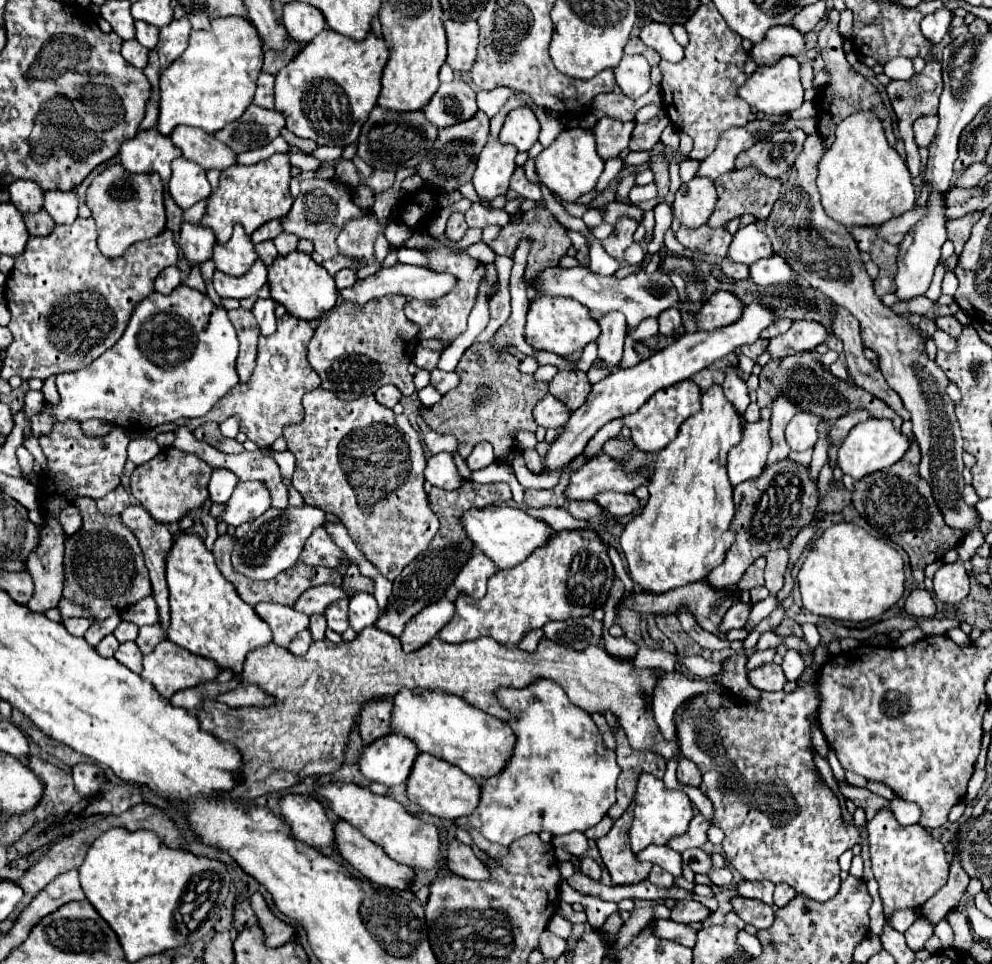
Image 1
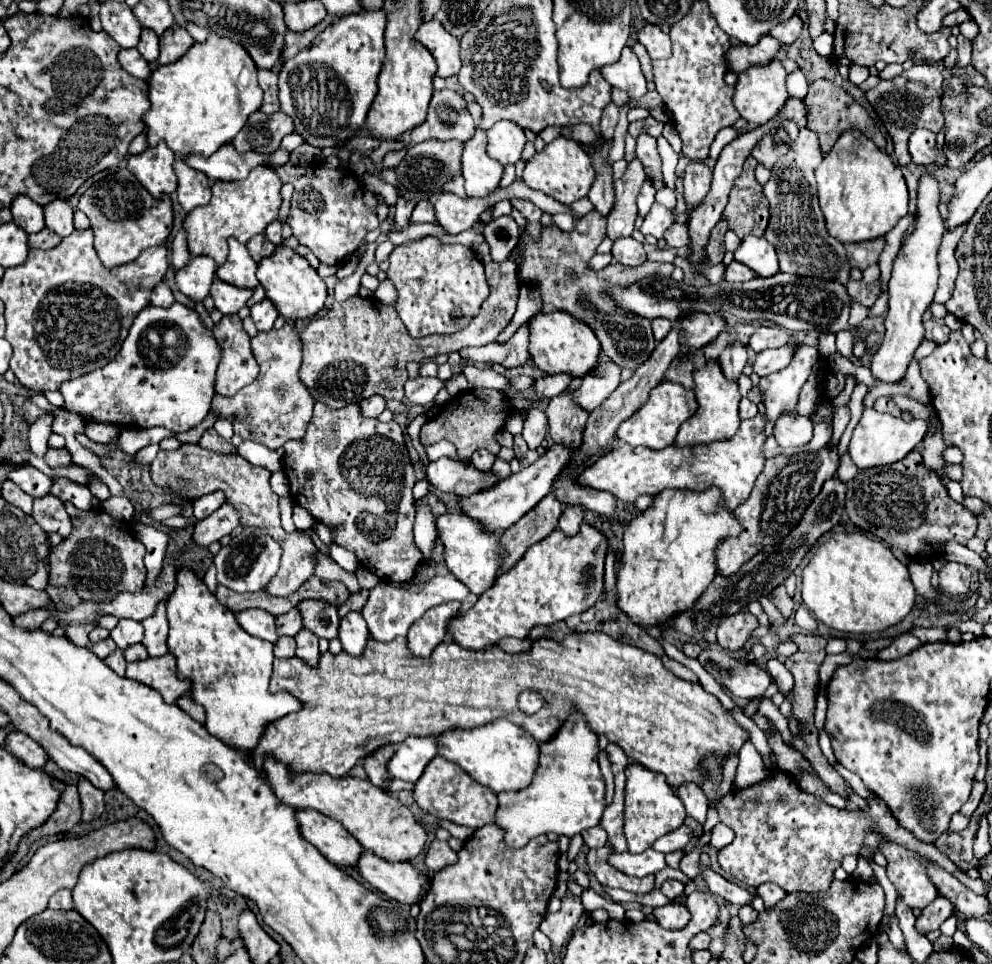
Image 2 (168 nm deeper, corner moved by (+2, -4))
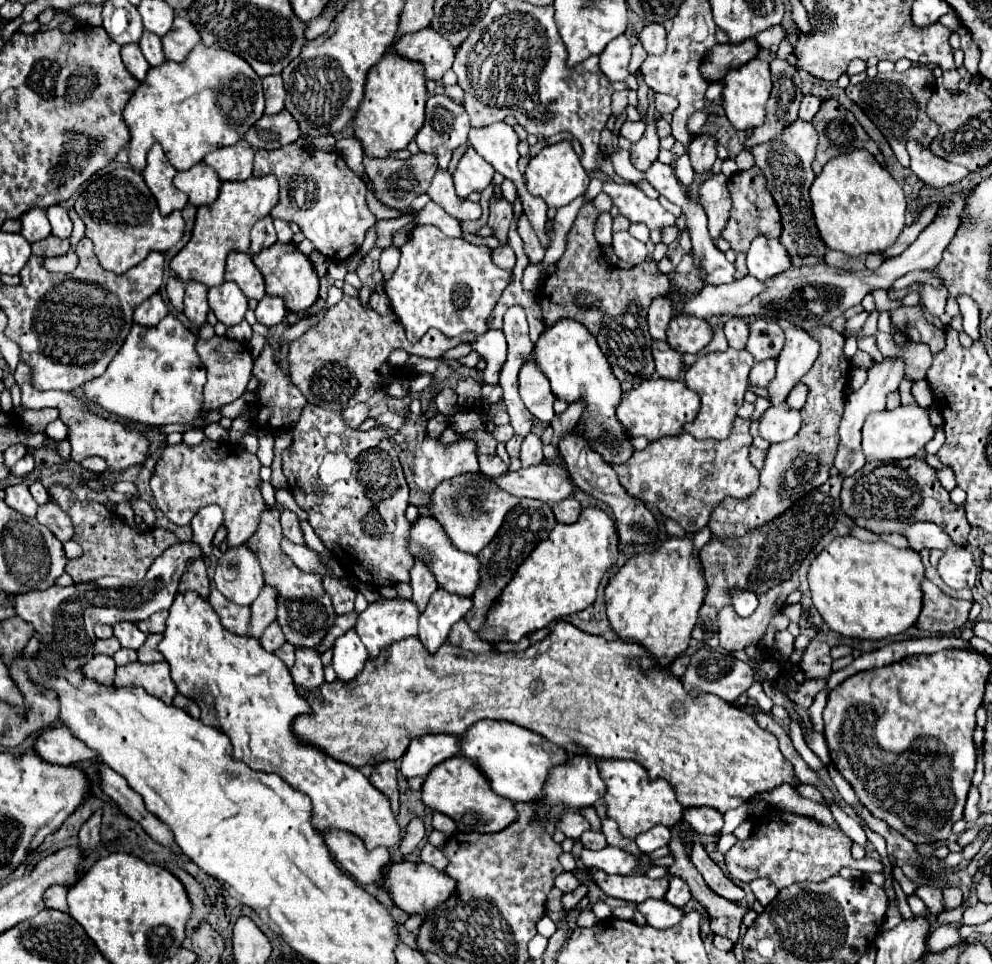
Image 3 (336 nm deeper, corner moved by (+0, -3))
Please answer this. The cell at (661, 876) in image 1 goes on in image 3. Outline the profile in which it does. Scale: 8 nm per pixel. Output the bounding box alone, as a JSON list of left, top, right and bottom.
[666,877,690,907]

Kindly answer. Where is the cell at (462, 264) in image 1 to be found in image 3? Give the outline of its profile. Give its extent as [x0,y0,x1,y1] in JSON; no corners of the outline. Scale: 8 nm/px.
[384,225,512,343]

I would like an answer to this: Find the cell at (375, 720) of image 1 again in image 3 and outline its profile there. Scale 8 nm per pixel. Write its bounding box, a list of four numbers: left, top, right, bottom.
[370,761,398,811]

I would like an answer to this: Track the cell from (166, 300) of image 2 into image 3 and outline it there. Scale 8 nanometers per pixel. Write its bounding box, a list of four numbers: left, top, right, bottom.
[134,293,168,327]

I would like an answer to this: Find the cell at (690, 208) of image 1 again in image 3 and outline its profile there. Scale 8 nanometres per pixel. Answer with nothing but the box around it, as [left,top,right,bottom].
[688,135,716,175]

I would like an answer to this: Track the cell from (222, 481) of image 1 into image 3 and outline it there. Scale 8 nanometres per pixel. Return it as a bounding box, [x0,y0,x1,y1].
[190,505,224,555]

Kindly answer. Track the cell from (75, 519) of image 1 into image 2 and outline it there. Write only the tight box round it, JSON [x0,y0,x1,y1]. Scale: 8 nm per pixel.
[32,494,72,538]

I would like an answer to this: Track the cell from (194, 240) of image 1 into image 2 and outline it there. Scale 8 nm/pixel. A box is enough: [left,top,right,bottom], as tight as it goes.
[176,256,216,302]

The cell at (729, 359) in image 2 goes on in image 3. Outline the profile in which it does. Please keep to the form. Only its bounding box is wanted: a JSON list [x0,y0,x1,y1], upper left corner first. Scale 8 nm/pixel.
[724,319,748,349]

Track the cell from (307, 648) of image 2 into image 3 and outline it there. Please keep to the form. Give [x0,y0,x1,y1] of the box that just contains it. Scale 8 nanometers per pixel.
[290,647,324,691]

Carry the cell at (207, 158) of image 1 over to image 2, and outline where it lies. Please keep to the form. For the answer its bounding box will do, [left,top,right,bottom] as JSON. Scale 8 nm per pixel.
[184,144,290,182]

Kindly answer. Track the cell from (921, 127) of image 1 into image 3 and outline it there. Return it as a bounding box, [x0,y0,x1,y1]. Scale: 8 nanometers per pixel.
[906,139,968,189]

